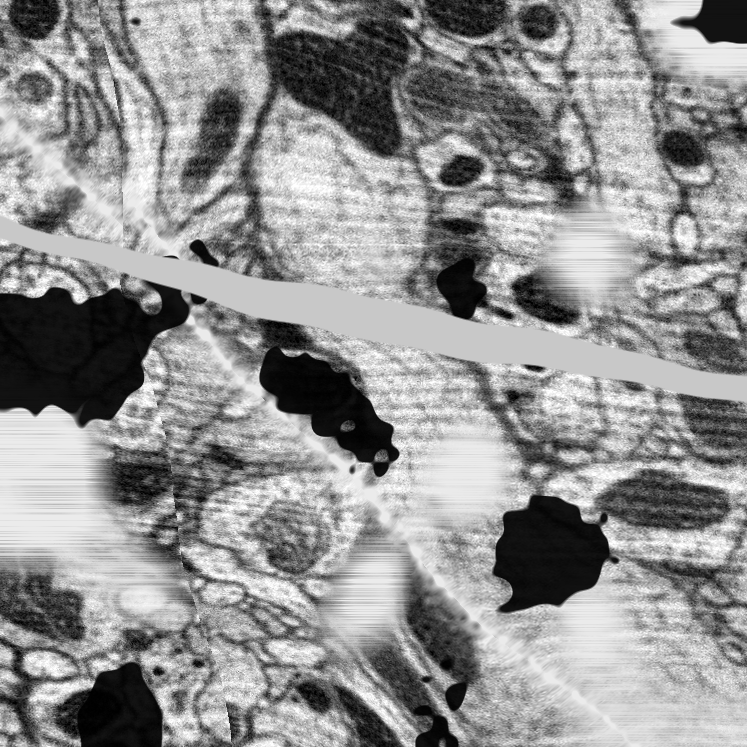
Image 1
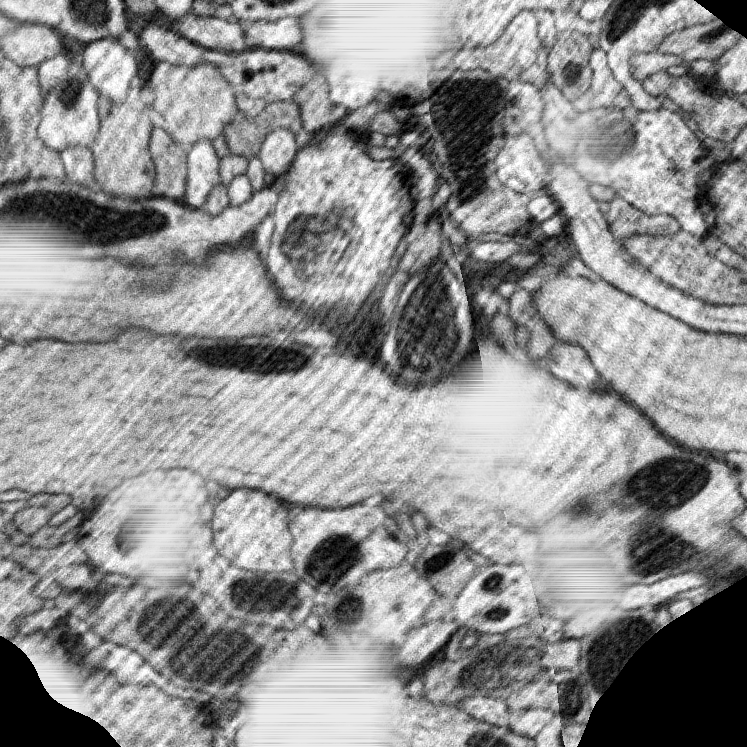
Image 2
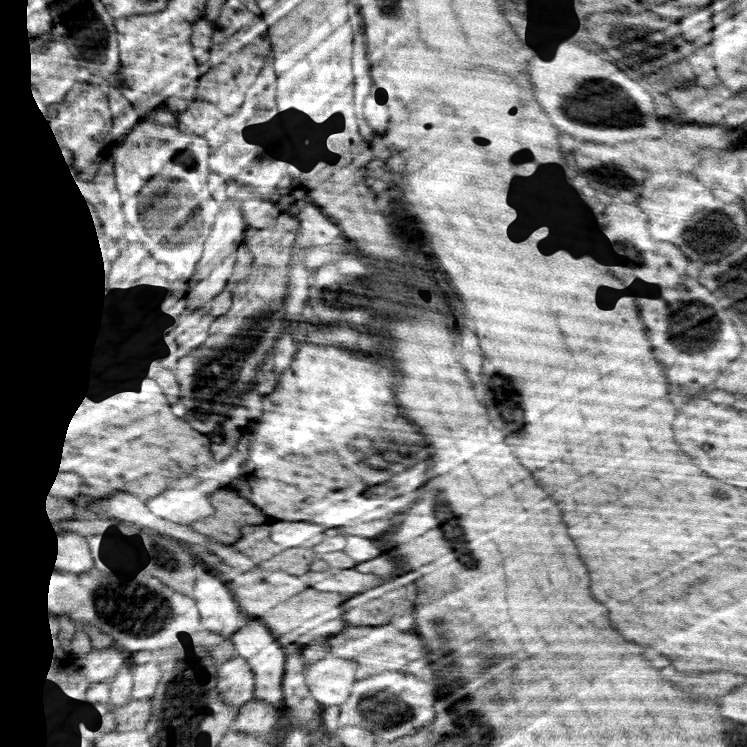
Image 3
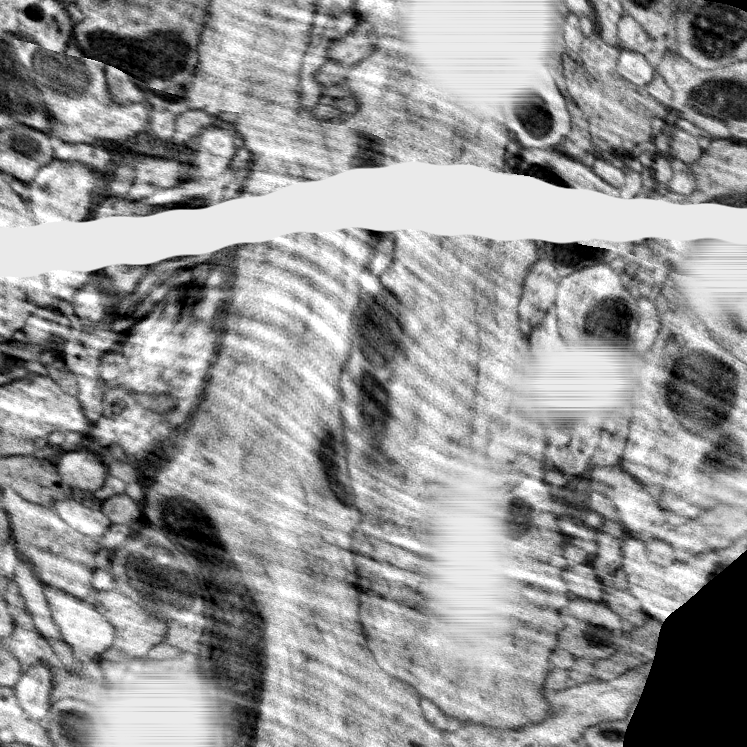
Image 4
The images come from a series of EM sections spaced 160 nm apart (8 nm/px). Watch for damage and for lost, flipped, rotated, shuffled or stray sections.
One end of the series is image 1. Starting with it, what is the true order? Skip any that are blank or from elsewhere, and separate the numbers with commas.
1, 2, 3, 4

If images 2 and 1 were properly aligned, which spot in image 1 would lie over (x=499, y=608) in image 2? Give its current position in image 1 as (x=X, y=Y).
(x=474, y=158)

